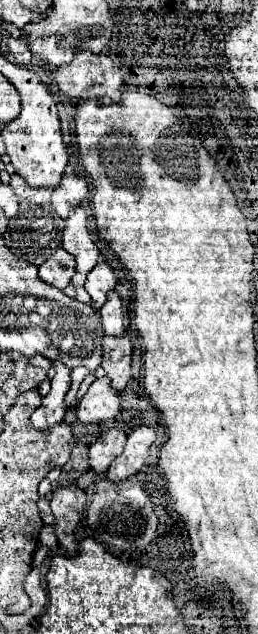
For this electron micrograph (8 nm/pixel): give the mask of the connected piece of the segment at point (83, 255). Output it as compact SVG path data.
M76 207L70 213L68 225L66 225L64 235L62 235L62 245L70 255L74 255L76 271L88 273L98 263L98 247L88 233L86 213L82 207Z

